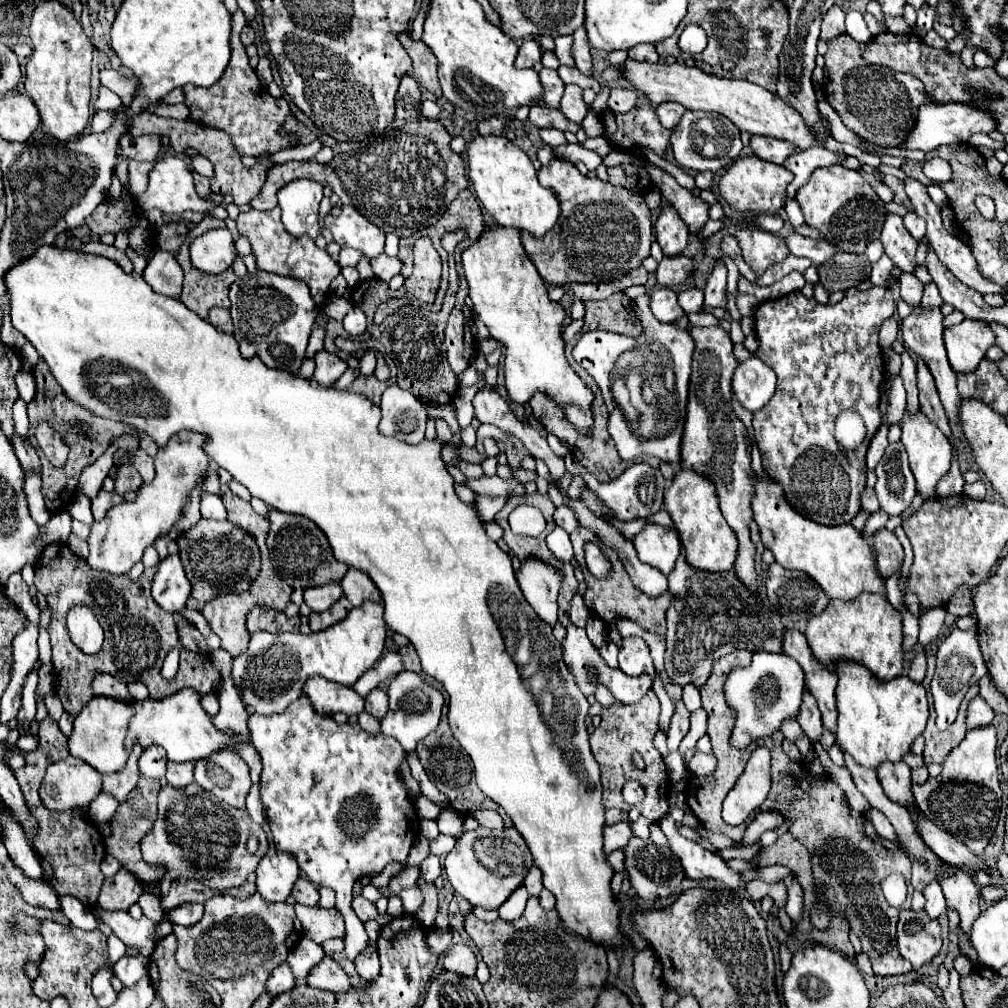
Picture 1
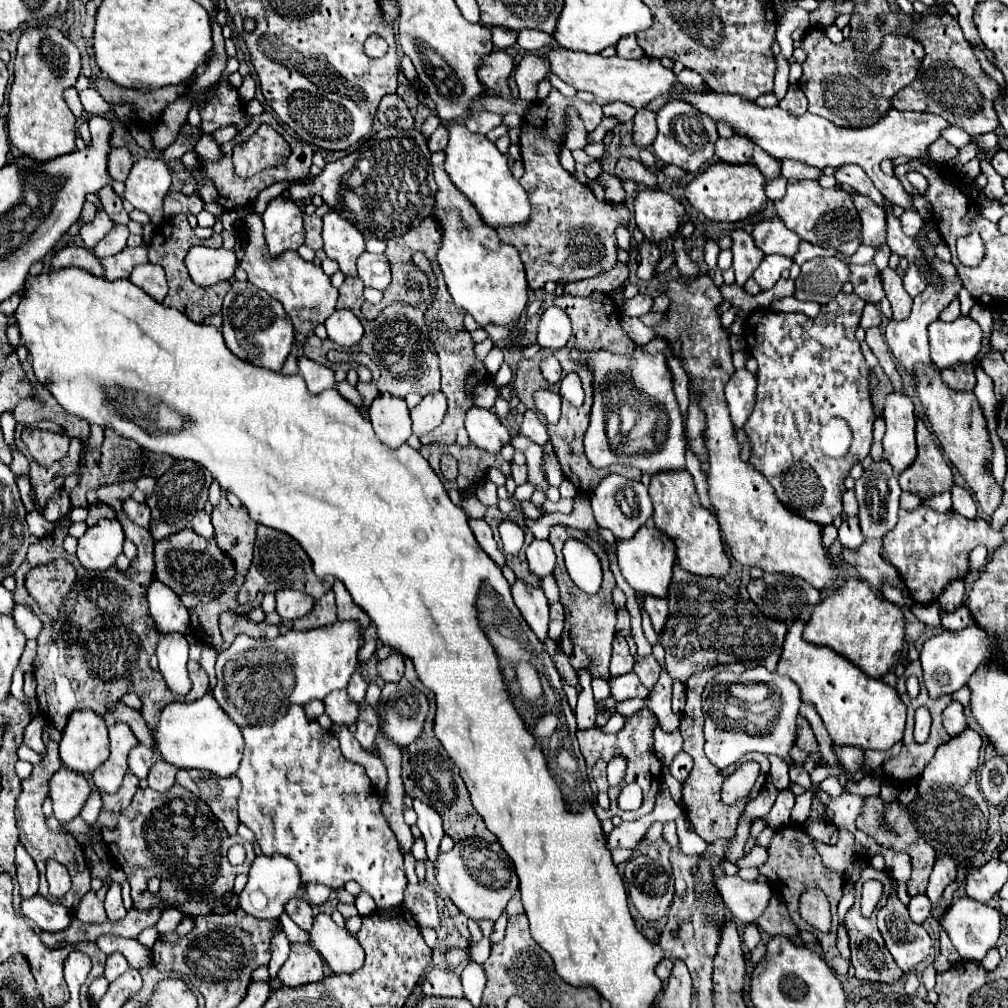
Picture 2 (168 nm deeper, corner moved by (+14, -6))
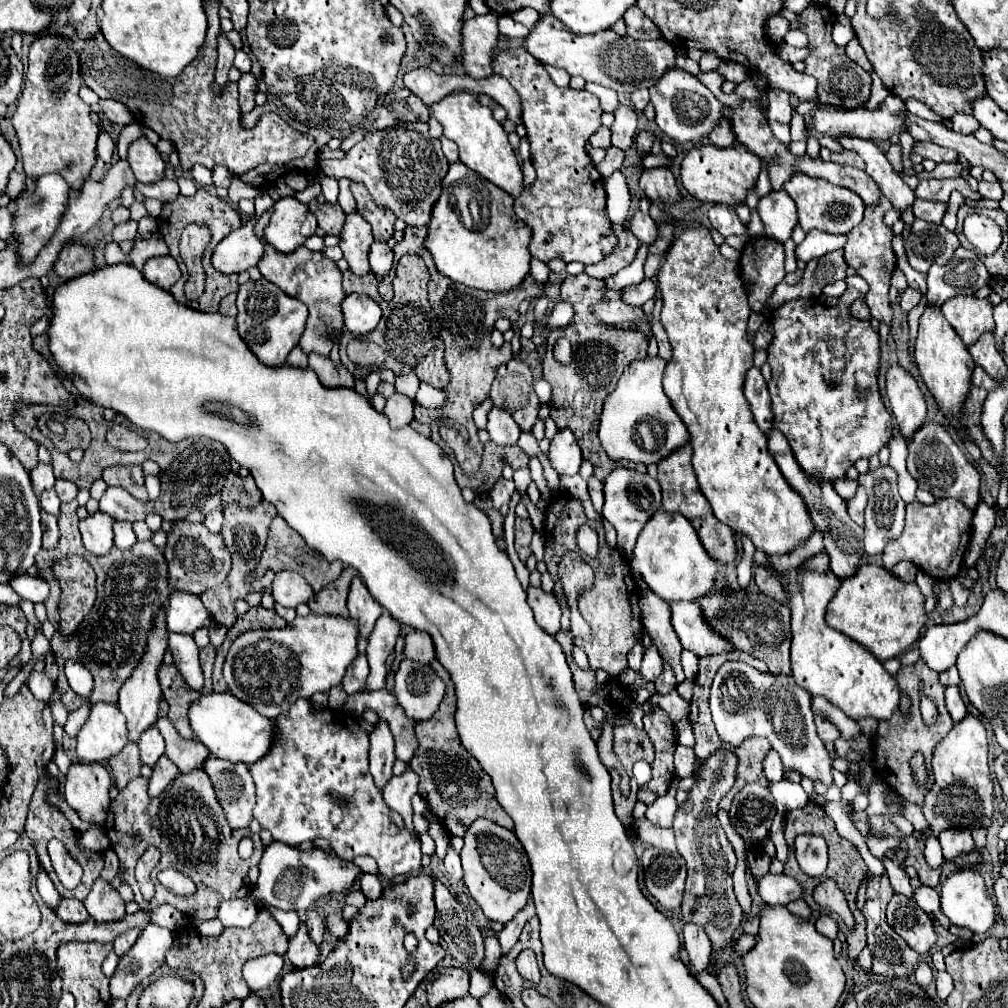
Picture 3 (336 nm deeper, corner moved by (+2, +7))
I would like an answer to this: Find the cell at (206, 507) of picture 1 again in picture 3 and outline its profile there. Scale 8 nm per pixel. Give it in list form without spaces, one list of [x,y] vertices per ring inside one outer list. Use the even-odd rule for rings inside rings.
[[[213,510],[207,518],[205,518],[205,526],[209,528],[209,532],[217,534],[221,530],[221,524],[223,524],[223,512],[221,510]]]

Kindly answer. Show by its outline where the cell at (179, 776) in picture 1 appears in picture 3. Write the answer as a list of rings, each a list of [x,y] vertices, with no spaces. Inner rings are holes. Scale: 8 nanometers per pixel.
[[[161,756],[159,760],[157,760],[157,764],[153,766],[153,776],[151,776],[151,780],[149,780],[149,796],[153,798],[153,796],[159,796],[163,790],[165,790],[165,786],[177,776],[179,772],[177,772],[177,766],[167,758],[167,756]]]

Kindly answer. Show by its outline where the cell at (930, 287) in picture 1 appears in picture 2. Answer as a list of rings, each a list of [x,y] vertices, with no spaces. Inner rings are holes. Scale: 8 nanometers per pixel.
[[[909,265],[907,271],[905,271],[905,277],[903,277],[903,283],[905,283],[905,289],[911,297],[917,297],[917,293],[921,293],[927,285],[925,281],[921,281],[921,275],[917,273],[917,267],[915,265]]]

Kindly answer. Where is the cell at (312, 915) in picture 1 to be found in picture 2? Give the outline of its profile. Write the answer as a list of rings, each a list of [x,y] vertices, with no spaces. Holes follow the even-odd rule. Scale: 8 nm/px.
[[[319,913],[309,931],[311,945],[321,953],[333,973],[355,973],[365,961],[359,941],[345,929],[337,927],[331,915]]]

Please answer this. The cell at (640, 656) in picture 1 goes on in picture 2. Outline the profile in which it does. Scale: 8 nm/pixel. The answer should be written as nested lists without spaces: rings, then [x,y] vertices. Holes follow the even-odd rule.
[[[615,637],[613,641],[613,657],[611,657],[611,677],[617,677],[617,675],[625,675],[633,671],[633,657],[629,653],[629,647],[627,647],[627,641],[623,637]]]

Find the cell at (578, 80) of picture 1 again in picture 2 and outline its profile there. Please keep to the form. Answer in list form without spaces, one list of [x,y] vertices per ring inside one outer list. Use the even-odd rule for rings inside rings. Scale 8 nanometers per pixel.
[[[551,89],[545,101],[533,103],[533,113],[521,121],[521,157],[525,175],[519,179],[531,197],[531,219],[521,229],[497,229],[501,241],[515,245],[525,265],[527,283],[533,291],[543,289],[547,281],[583,281],[611,271],[617,265],[615,229],[625,225],[629,229],[629,209],[625,203],[599,201],[591,189],[579,183],[559,165],[559,145],[565,137],[565,107],[575,107],[583,117],[587,131],[599,127],[603,119],[601,105],[581,101],[579,97],[565,97]]]

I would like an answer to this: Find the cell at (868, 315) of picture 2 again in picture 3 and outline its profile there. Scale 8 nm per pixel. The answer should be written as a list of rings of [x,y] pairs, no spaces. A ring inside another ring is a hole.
[[[863,298],[856,300],[850,308],[850,313],[853,317],[859,320],[870,320],[871,313]]]

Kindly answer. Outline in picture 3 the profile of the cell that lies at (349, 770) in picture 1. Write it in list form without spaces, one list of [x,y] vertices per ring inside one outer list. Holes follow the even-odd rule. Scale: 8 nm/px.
[[[297,700],[293,708],[281,714],[277,720],[277,742],[271,752],[249,766],[253,780],[257,784],[257,804],[253,810],[255,820],[261,828],[269,830],[273,840],[283,844],[301,844],[315,838],[325,838],[331,848],[343,860],[353,860],[355,856],[373,856],[379,864],[379,872],[385,880],[395,880],[397,876],[409,876],[409,872],[421,870],[421,848],[419,842],[407,832],[401,816],[387,808],[381,790],[373,784],[369,772],[369,732],[361,728],[359,720],[347,712],[335,710],[313,710],[307,700]]]

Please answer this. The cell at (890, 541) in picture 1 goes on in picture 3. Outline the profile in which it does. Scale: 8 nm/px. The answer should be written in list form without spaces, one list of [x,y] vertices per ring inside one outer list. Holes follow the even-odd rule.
[[[859,486],[857,488],[857,494],[847,502],[847,510],[849,510],[849,516],[853,522],[857,522],[861,526],[861,520],[863,520],[863,510],[865,510],[865,504],[867,504],[867,494],[865,494],[865,488]]]

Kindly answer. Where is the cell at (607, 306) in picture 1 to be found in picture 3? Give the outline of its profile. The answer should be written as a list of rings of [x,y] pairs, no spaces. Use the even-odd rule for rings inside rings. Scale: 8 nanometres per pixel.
[[[585,272],[577,276],[567,276],[561,284],[561,302],[567,302],[573,306],[575,316],[573,322],[565,328],[555,328],[549,332],[547,338],[547,354],[543,358],[543,378],[553,386],[553,398],[551,398],[551,418],[557,424],[557,428],[569,428],[581,450],[583,458],[589,460],[595,466],[595,478],[601,482],[615,470],[619,464],[611,460],[605,450],[599,444],[597,430],[599,430],[599,416],[603,410],[605,398],[615,390],[619,376],[623,370],[635,362],[647,356],[647,340],[641,336],[639,330],[617,330],[613,326],[607,326],[603,322],[597,322],[597,318],[591,314],[589,306],[593,302],[601,302],[601,292],[605,288],[603,280],[595,280],[587,276]],[[559,338],[567,338],[573,346],[573,356],[569,364],[559,364],[553,356],[553,346]]]

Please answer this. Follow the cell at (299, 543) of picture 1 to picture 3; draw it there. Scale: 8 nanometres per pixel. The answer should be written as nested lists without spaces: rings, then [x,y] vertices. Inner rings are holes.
[[[277,516],[277,518],[271,522],[269,538],[267,538],[265,550],[263,550],[263,554],[261,554],[257,572],[253,572],[253,576],[249,576],[249,582],[253,582],[255,578],[263,576],[265,570],[273,570],[273,572],[293,570],[293,572],[299,572],[299,574],[307,580],[307,584],[313,588],[313,592],[317,594],[325,584],[337,580],[337,576],[339,576],[341,570],[343,570],[343,564],[341,564],[341,562],[329,562],[329,560],[325,560],[317,550],[309,548],[309,546],[305,544],[305,540],[301,540],[301,536],[297,536],[297,532],[293,532],[293,528],[289,528],[289,524],[287,524],[281,516]]]

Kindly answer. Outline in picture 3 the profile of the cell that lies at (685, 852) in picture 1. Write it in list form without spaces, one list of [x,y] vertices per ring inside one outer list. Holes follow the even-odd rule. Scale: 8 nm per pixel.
[[[765,874],[757,882],[757,894],[765,904],[787,906],[789,902],[803,898],[803,886],[787,874]]]

